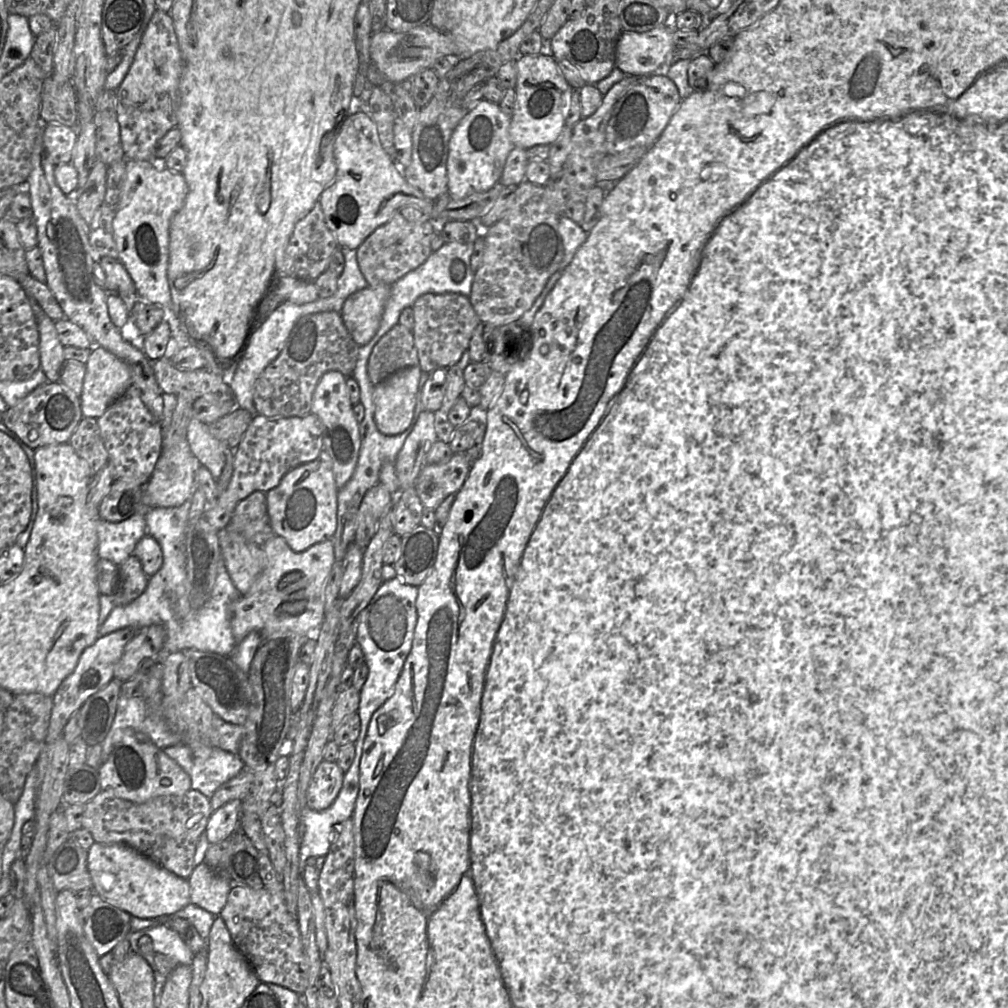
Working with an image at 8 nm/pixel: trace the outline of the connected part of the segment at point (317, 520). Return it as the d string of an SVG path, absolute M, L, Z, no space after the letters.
M324 449L315 461L291 469L275 488L265 494L275 535L283 538L294 552L304 552L314 544L333 540L337 527L338 490L331 458Z

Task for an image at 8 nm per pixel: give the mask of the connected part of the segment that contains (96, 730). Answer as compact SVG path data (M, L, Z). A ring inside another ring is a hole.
M114 678L79 709L80 736L89 747L102 744L108 735L116 716L123 682Z

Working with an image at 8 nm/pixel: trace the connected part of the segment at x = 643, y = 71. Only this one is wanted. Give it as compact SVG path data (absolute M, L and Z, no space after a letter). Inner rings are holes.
M673 26L645 32L623 31L615 49L615 66L626 75L650 76L673 63Z

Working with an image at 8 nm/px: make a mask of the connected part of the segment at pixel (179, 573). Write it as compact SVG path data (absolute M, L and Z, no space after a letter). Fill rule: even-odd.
M191 498L178 507L154 507L146 513L147 533L159 543L163 554L163 564L154 575L149 577L146 589L138 598L125 606L113 608L105 622L99 627L99 636L126 627L139 631L158 624L163 626L166 632L165 643L158 653L158 657L163 657L164 661L170 653L189 648L231 656L237 642L232 633L230 607L241 595L232 584L222 557L209 600L198 610L190 606L185 549L185 530L190 507Z

